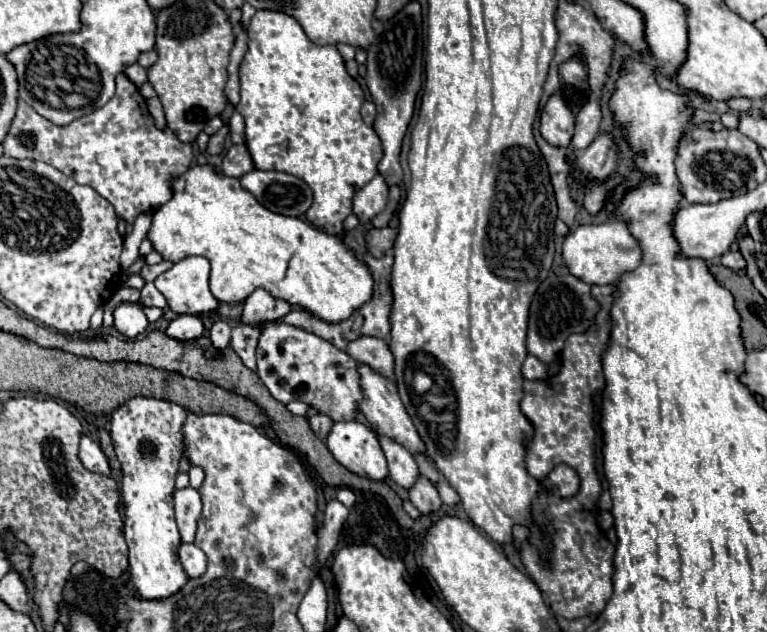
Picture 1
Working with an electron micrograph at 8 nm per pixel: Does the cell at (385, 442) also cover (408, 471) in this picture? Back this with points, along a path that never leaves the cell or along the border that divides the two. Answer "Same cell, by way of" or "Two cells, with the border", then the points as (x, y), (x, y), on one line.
Same cell, by way of (408, 461)

